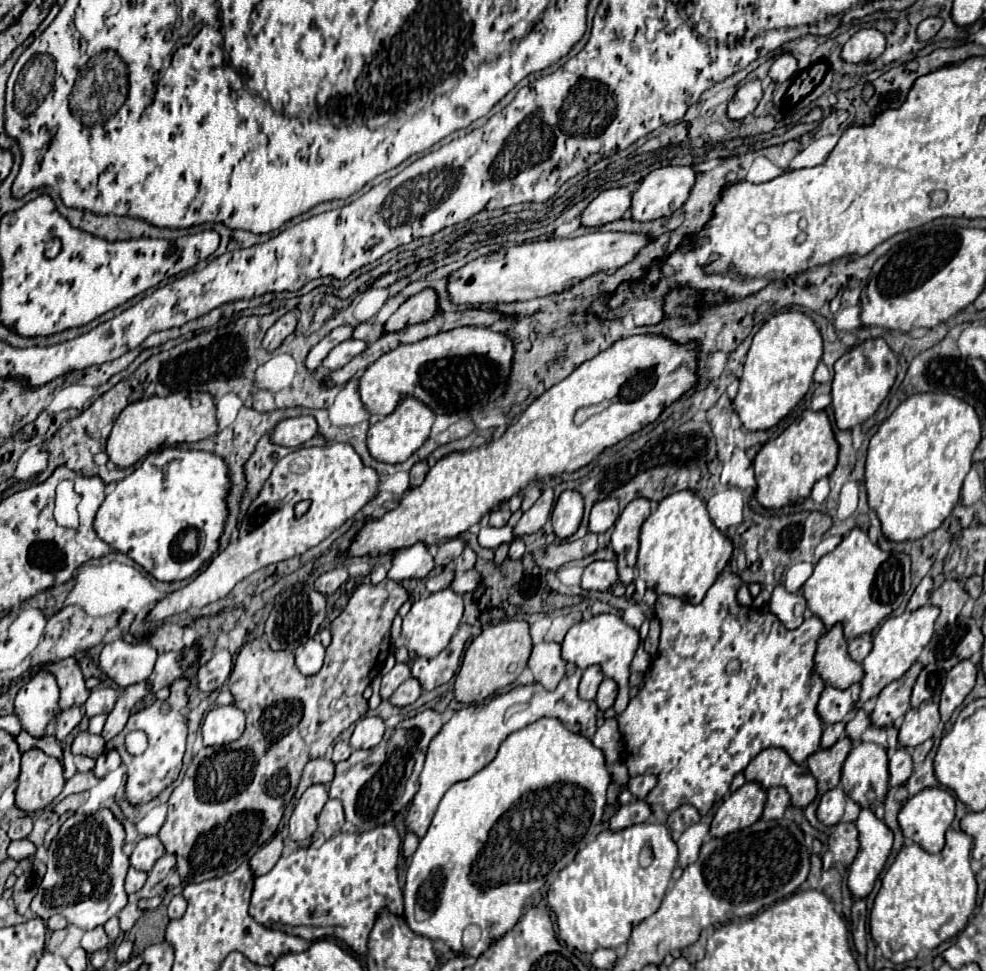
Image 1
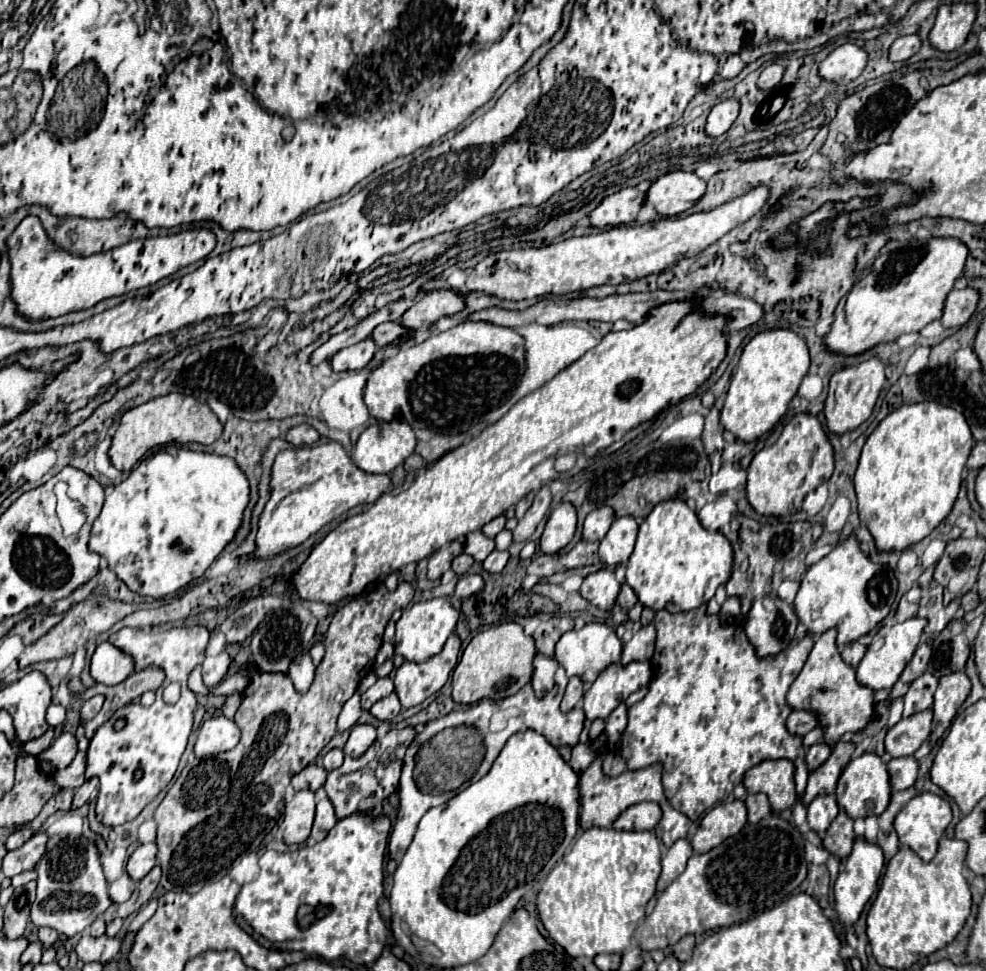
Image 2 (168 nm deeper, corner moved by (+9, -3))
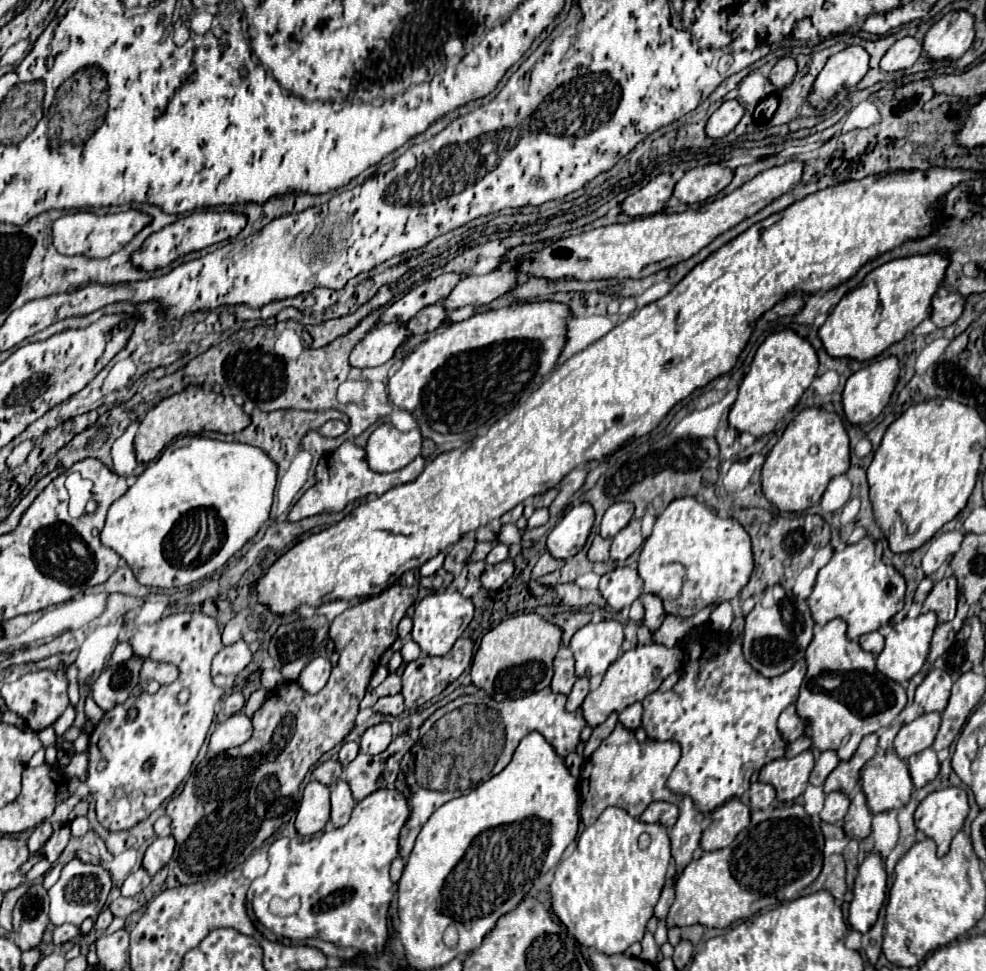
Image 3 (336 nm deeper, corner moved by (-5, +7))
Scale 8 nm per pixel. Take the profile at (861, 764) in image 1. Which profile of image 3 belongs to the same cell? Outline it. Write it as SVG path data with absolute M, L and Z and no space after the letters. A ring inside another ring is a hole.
M896 753L874 755L860 771L860 785L872 813L900 809L914 789L908 763Z

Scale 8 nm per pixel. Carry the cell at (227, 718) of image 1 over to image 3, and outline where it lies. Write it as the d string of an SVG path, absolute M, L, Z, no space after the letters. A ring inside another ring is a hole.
M234 713L224 723L218 723L214 733L210 735L207 758L246 743L252 737L252 721L244 713Z

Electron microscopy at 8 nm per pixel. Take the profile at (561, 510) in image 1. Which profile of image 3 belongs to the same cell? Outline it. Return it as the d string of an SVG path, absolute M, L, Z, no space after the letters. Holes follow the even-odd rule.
M590 503L574 505L548 535L546 541L548 551L558 559L568 559L576 555L584 547L592 525L594 525L592 505Z

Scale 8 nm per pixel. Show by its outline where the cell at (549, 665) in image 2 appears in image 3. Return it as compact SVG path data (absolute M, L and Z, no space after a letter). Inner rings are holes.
M556 657L554 659L554 677L552 677L552 691L554 693L564 693L568 695L572 685L576 681L576 673L574 673L574 657L568 657L568 659L562 659L562 657Z

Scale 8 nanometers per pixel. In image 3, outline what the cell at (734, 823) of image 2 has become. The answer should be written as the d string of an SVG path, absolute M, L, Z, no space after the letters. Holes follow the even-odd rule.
M730 799L712 813L712 823L702 833L700 847L704 851L728 847L748 823L750 823L750 807L740 799Z

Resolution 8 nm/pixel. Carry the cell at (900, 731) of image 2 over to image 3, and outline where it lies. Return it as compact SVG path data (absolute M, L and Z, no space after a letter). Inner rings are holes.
M926 713L914 719L912 723L906 723L894 739L894 749L898 757L908 759L910 755L916 755L922 749L930 747L940 729L940 721L942 721L940 713Z

